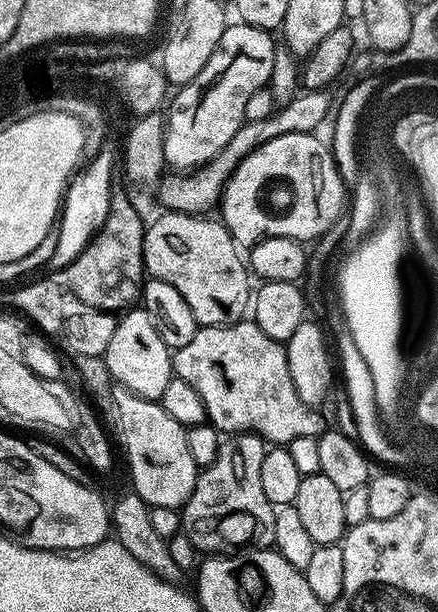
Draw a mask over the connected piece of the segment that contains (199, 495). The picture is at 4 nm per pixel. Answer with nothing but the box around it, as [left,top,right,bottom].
[180,432,275,554]

